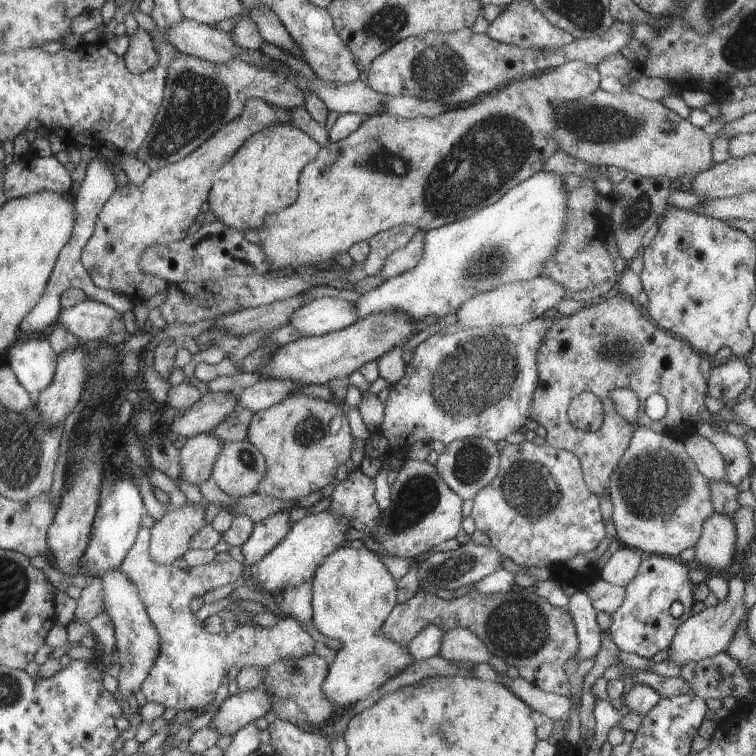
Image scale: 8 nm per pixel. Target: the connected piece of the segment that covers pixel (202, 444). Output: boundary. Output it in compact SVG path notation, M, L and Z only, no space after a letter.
M199 433L184 439L178 449L179 479L199 486L209 477L225 442L213 433Z

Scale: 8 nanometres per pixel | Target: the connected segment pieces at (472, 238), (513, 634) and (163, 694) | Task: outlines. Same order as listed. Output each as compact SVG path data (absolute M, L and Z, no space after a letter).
M539 170L511 187L501 199L480 208L474 215L424 231L423 252L413 268L385 279L376 289L350 297L356 315L360 319L374 312L399 311L418 322L425 316L453 314L473 295L507 283L535 278L543 272L546 260L556 252L560 237L564 234L568 216L567 200L563 175Z
M525 587L492 595L482 595L472 590L449 600L435 594L419 593L398 604L378 631L381 636L407 646L419 631L431 623L443 632L455 627L470 629L491 654L502 658L506 666L515 666L518 676L526 683L546 693L570 696L568 676L561 667L578 651L578 635L574 620L565 607L554 607Z
M143 527L139 529L134 544L126 552L121 566L117 570L125 573L136 588L138 595L142 599L142 605L146 609L147 616L157 629L160 638L159 656L156 657L155 664L150 668L146 680L142 683L140 690L146 698L146 702L157 702L164 708L173 710L197 710L207 706L215 690L228 670L229 666L237 665L241 667L260 667L265 668L277 661L288 661L295 665L299 659L313 653L314 641L302 626L291 617L279 618L276 624L270 627L252 627L251 625L241 625L229 634L223 631L219 633L208 633L201 628L201 623L194 620L193 613L189 608L191 599L195 596L202 596L207 590L227 583L239 583L244 574L244 566L237 561L231 560L224 563L211 561L208 564L190 564L190 569L183 570L173 565L160 565L153 560L149 553L150 529Z

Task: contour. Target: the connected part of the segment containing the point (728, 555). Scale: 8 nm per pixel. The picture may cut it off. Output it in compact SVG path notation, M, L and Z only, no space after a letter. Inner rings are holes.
M715 513L702 524L701 536L695 543L692 565L711 570L723 570L737 550L734 521L727 515Z

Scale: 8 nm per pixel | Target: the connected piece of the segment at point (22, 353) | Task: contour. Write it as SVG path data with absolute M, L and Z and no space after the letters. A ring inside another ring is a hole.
M31 336L17 339L7 348L6 355L6 364L29 394L36 397L52 381L58 355L53 352L47 338Z

